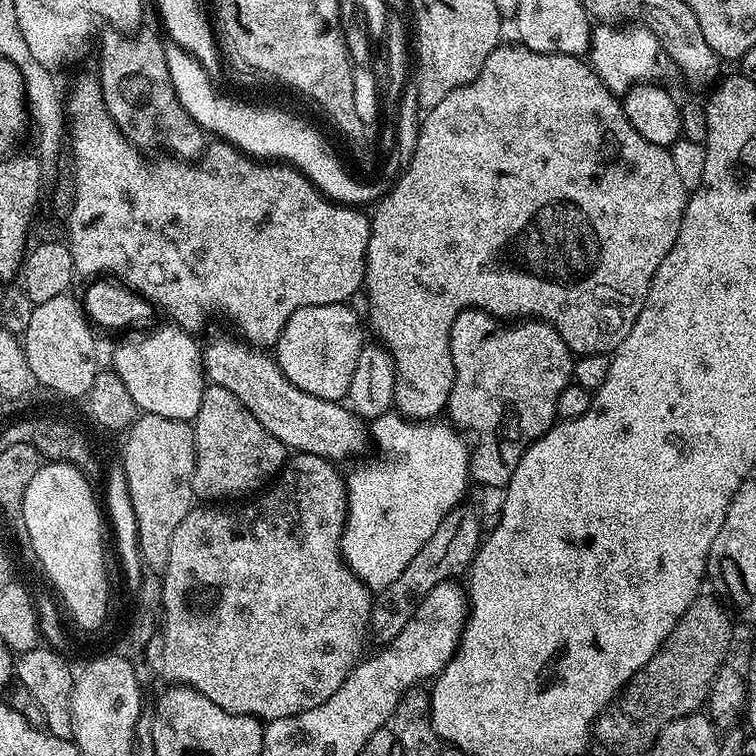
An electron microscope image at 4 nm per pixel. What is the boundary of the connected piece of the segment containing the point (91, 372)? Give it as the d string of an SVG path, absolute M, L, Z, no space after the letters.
M72 294L49 298L36 305L34 315L30 317L30 326L26 326L22 334L22 343L26 359L41 389L49 388L60 396L87 397L98 371L96 336L92 329L83 303L77 297L75 300Z

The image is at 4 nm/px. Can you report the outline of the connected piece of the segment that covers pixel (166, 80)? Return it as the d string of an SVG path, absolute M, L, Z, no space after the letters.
M148 26L131 34L115 30L105 33L100 44L98 83L106 110L120 133L138 149L161 148L161 153L169 157L195 161L206 147L206 133L186 114L186 106L178 102L170 70L166 70L165 41L160 41Z

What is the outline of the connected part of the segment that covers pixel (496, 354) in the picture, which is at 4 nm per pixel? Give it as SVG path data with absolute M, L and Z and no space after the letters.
M468 308L464 312L460 312L458 318L454 318L454 326L450 326L450 342L448 345L450 346L450 354L454 362L454 380L446 405L447 419L463 433L470 445L468 467L470 469L471 479L475 481L475 483L477 480L480 484L489 484L490 487L497 488L497 490L503 489L510 482L510 478L514 474L514 470L518 466L518 462L522 458L524 451L526 451L543 432L547 432L557 419L556 407L558 406L558 394L562 394L562 390L564 390L568 384L573 383L574 380L574 354L566 346L562 334L558 334L558 330L554 330L554 326L550 326L544 320L524 318L519 322L505 322L503 319L484 312L481 308Z

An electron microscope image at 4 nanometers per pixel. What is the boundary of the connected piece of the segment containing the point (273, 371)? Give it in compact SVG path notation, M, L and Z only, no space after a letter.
M235 335L232 336L216 336L208 345L203 345L205 377L211 383L230 390L230 394L234 394L234 398L238 398L238 402L242 402L242 406L246 406L246 410L250 410L250 414L254 414L254 418L258 418L258 422L262 422L262 426L266 426L266 430L270 430L270 434L274 434L274 438L278 438L278 442L282 442L285 449L293 453L305 452L333 462L341 462L340 460L346 459L347 456L354 455L364 443L369 443L370 436L365 423L351 408L341 401L318 398L314 394L306 394L306 390L298 390L298 386L294 386L294 382L290 382L290 378L282 374L282 370L276 364L275 355L268 353L267 356L264 353L267 351Z

